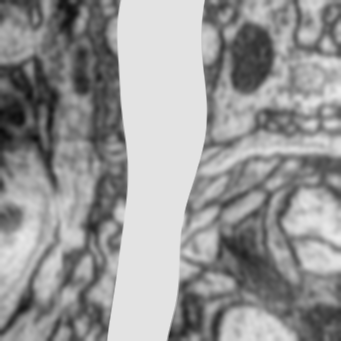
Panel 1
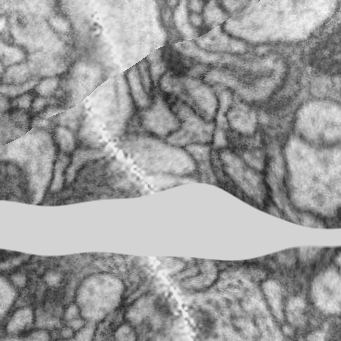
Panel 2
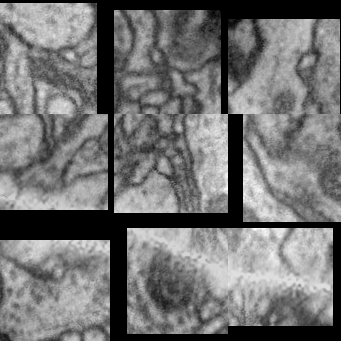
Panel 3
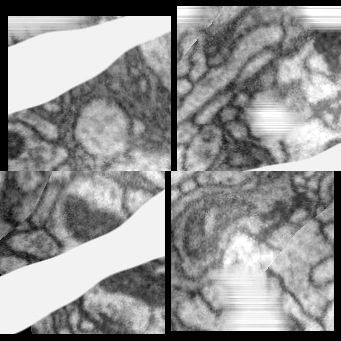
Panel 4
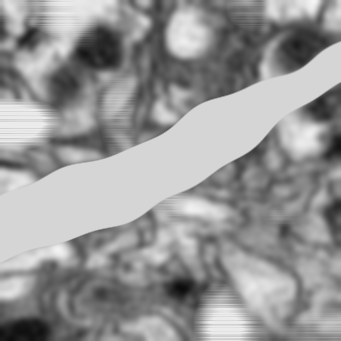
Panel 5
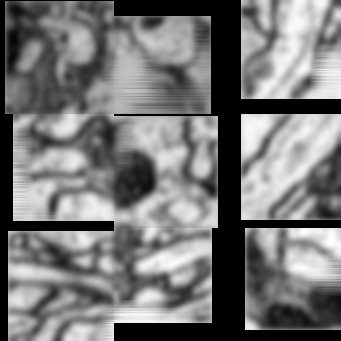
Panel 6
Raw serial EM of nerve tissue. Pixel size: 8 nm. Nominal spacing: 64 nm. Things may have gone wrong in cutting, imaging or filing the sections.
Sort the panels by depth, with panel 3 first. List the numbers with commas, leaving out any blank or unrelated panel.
3, 1, 6, 2, 5, 4

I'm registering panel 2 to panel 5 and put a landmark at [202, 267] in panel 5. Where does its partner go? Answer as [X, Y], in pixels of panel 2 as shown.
[146, 91]

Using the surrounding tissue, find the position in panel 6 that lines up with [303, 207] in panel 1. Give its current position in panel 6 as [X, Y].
[70, 340]

